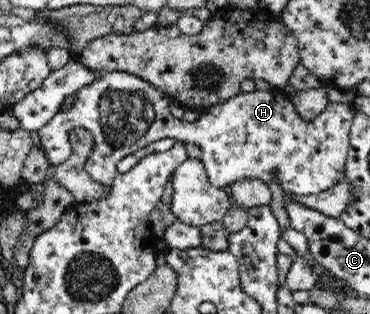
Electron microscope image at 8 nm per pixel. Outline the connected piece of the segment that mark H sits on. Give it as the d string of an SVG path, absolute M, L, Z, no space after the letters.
M106 71L104 75L76 92L76 102L70 108L61 108L35 134L40 146L51 166L66 162L72 154L69 132L72 129L86 129L92 133L94 148L85 162L85 171L96 182L111 186L117 175L117 162L125 156L162 139L182 141L184 144L194 143L199 146L201 153L198 158L203 162L209 183L216 188L228 189L238 180L263 180L270 184L272 178L278 180L282 190L293 194L308 196L325 191L344 178L346 158L351 147L349 136L353 124L354 113L348 103L329 102L326 108L312 120L304 120L296 111L288 97L284 97L281 89L268 89L252 92L240 91L236 96L207 107L193 123L178 120L168 111L168 96L162 89L151 85L147 80L122 71Z

